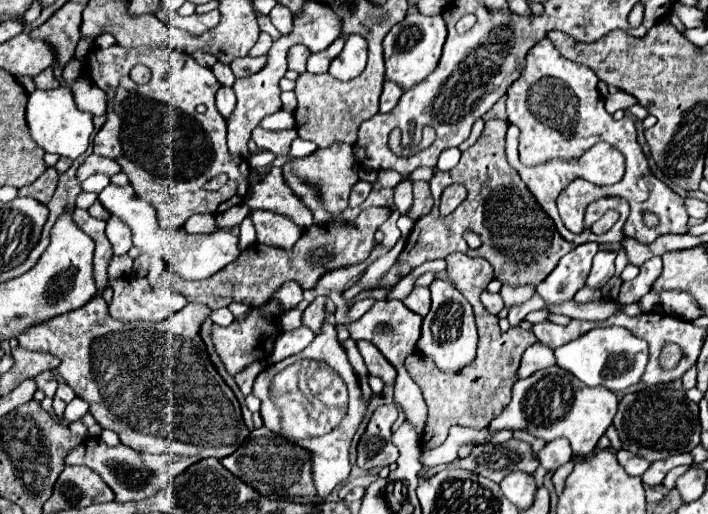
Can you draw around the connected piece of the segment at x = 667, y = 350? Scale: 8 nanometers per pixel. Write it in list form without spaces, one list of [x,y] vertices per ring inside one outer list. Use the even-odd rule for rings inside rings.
[[[664,347],[664,351],[661,352],[659,357],[661,367],[672,369],[678,361],[680,361],[680,349],[676,349],[676,347]]]

